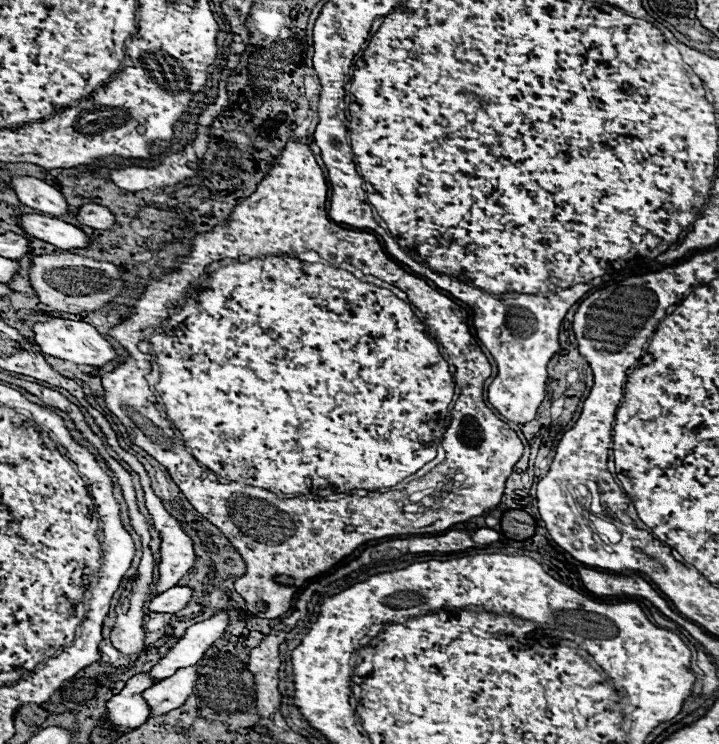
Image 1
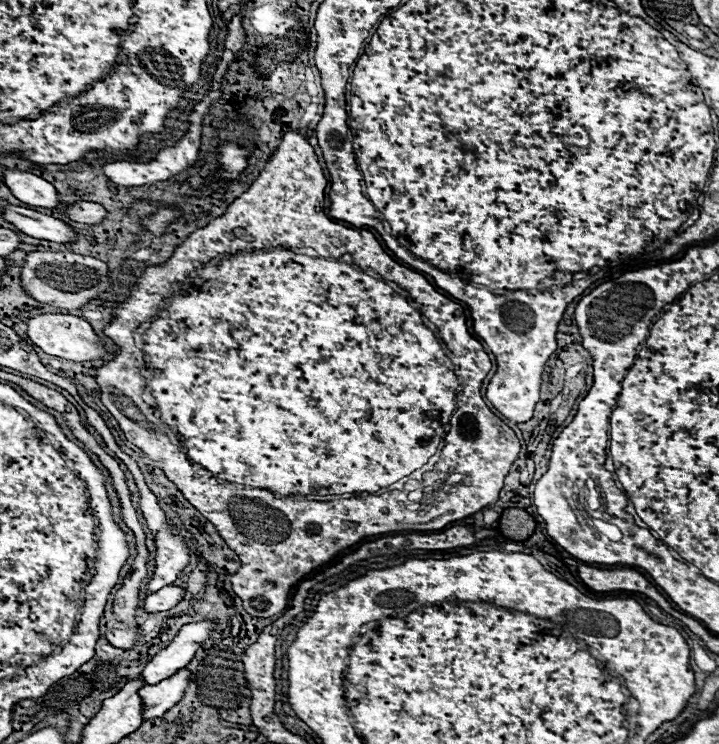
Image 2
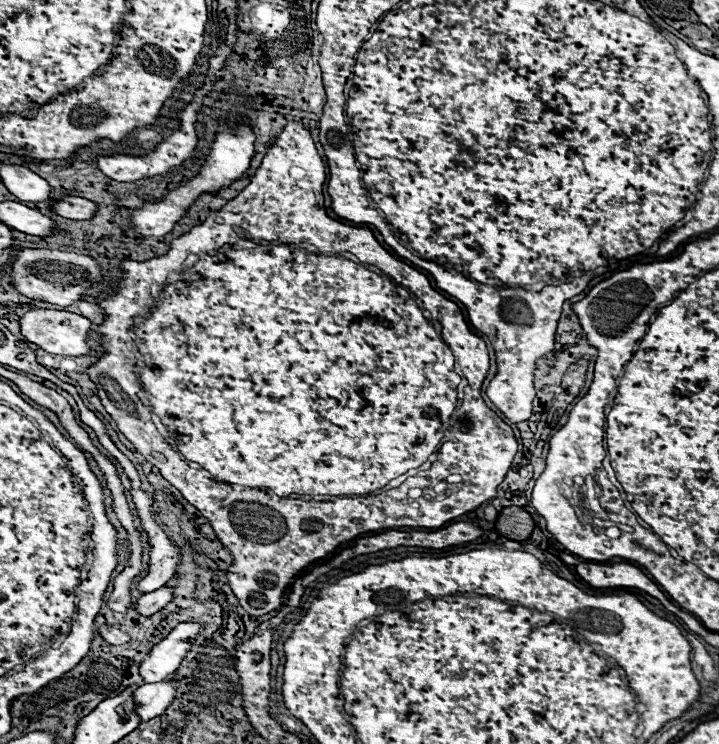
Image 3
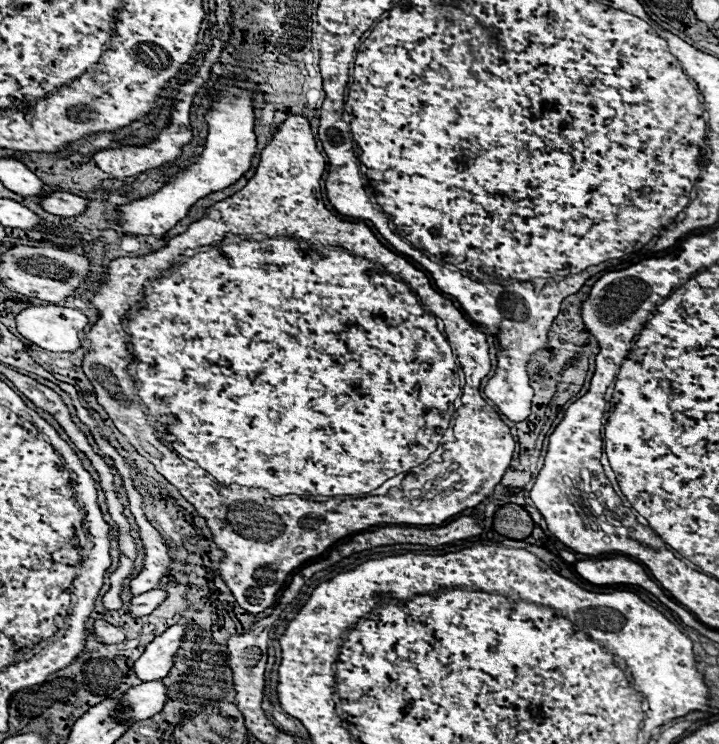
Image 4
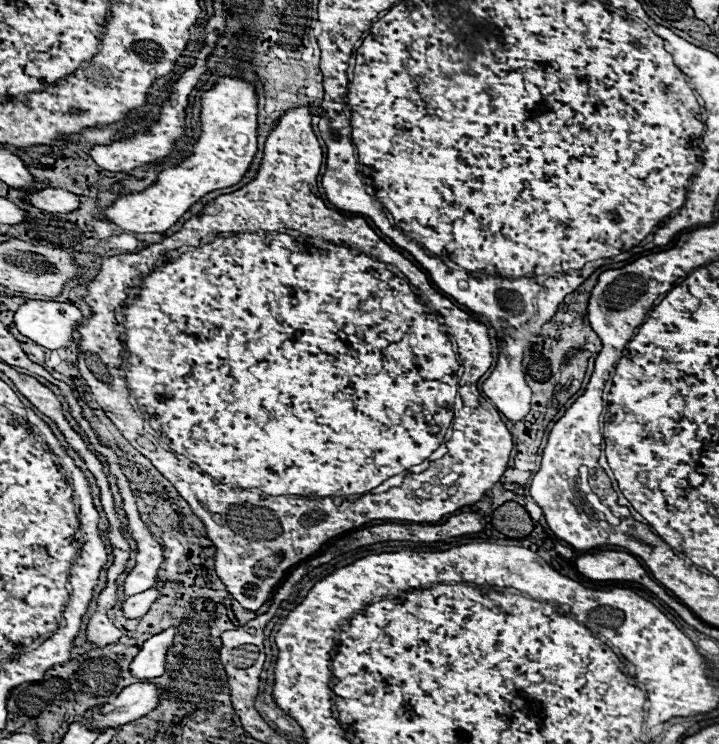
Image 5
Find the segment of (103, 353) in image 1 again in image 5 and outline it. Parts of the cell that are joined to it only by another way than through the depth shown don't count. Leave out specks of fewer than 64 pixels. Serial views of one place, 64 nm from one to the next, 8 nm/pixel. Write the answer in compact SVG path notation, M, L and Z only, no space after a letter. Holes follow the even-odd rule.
M26 300L14 314L20 334L48 350L68 346L74 340L74 326L80 320L82 312L74 304L56 300Z

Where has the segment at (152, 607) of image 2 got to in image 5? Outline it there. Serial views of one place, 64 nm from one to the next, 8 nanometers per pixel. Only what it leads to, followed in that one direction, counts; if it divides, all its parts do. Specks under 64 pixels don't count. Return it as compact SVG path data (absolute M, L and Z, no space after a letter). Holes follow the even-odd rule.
M154 588L146 590L146 592L140 592L140 594L134 594L134 596L128 596L124 602L122 602L122 612L126 618L140 618L142 614L148 612L150 604L158 598L158 592Z

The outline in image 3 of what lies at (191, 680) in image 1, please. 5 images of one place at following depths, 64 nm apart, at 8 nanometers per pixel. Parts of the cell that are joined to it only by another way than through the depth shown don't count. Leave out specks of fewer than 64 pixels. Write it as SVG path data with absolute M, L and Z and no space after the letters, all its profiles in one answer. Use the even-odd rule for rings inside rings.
M162 680L156 684L142 684L134 690L134 704L136 704L136 714L140 716L142 722L160 716L170 702L174 700L176 694L176 684L172 680Z

